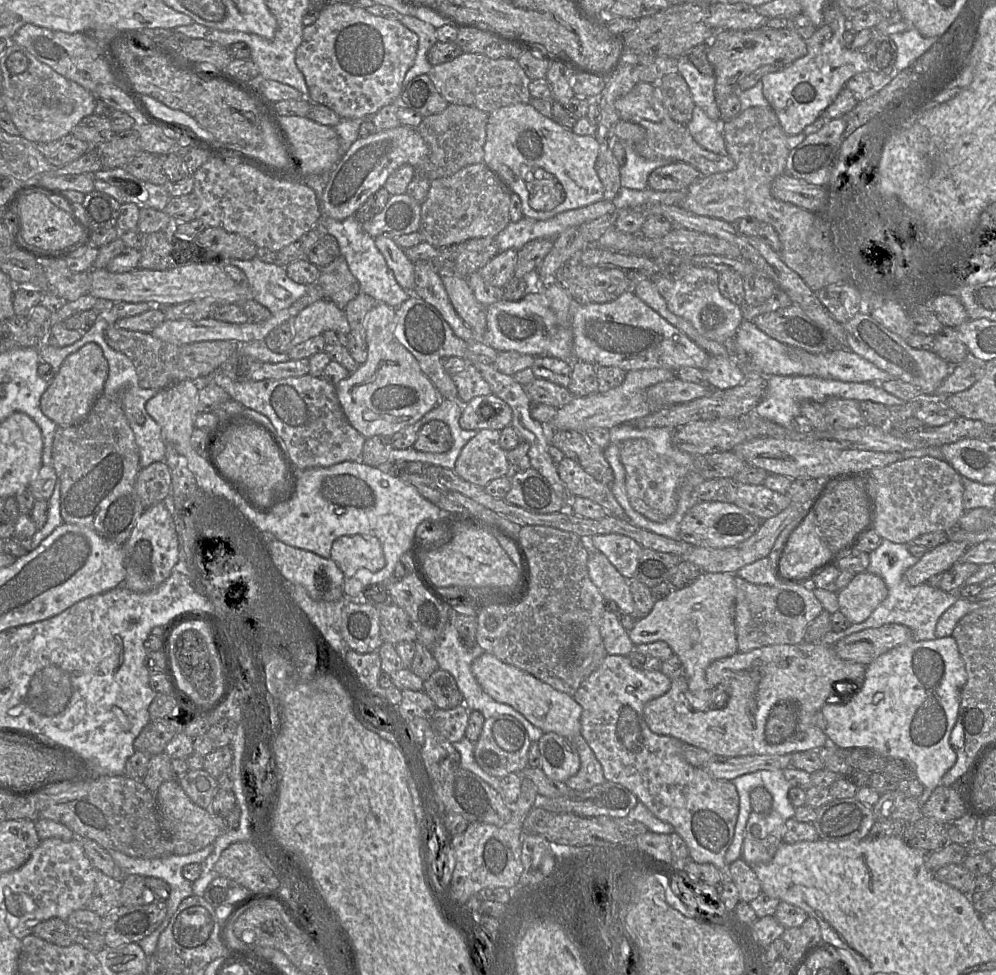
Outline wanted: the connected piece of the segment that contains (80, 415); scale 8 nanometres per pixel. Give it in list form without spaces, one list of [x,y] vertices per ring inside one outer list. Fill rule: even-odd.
[[[88,343],[70,354],[62,363],[57,375],[40,398],[42,412],[57,426],[69,427],[86,418],[97,398],[102,394],[108,377],[109,365],[96,343]]]

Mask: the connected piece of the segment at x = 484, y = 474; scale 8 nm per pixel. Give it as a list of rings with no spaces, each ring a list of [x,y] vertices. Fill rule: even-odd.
[[[481,429],[462,448],[454,472],[462,479],[485,487],[492,480],[509,476],[507,451],[500,446],[500,430]]]

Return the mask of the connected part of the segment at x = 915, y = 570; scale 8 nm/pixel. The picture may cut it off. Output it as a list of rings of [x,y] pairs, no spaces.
[[[948,540],[930,549],[904,573],[904,580],[911,586],[926,583],[932,576],[949,570],[969,549],[964,542]]]

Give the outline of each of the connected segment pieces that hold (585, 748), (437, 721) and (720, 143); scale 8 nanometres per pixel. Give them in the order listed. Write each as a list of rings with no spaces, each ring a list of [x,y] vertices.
[[[582,735],[570,740],[577,749],[580,768],[565,784],[574,791],[588,790],[606,781],[602,767]]]
[[[460,705],[449,710],[437,708],[429,720],[430,726],[449,742],[458,742],[465,737],[471,711],[474,710],[468,710]]]
[[[695,106],[692,119],[686,127],[693,139],[703,148],[717,154],[727,155],[724,123],[721,118],[720,120],[710,119],[701,107]]]

